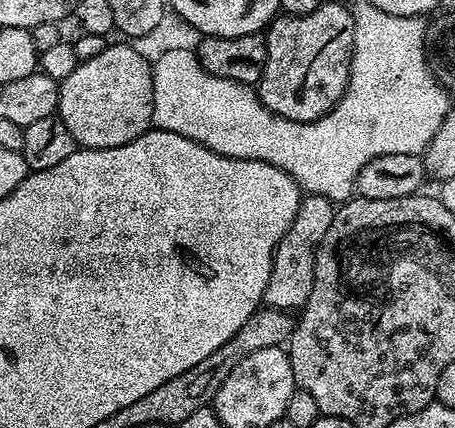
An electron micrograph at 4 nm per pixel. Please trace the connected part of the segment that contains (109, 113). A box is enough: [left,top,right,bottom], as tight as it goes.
[57,44,153,150]

